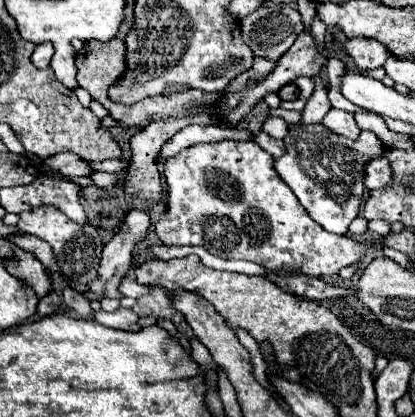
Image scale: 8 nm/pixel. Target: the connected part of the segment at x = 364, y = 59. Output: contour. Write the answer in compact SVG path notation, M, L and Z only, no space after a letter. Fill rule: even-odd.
M348 40L346 42L348 54L354 58L360 70L374 70L386 62L390 52L376 40Z

